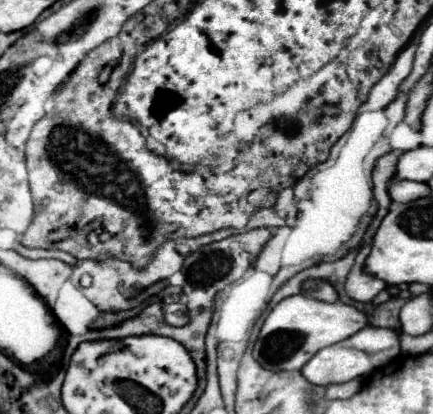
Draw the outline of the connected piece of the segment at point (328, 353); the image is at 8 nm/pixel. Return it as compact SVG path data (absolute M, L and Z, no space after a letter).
M364 327L358 333L354 333L352 337L334 343L330 347L320 349L302 369L302 377L312 383L312 385L332 385L332 383L344 383L356 377L362 377L366 373L370 373L372 369L380 369L386 363L390 363L392 359L396 359L400 355L400 337L394 329L382 329L382 327Z

